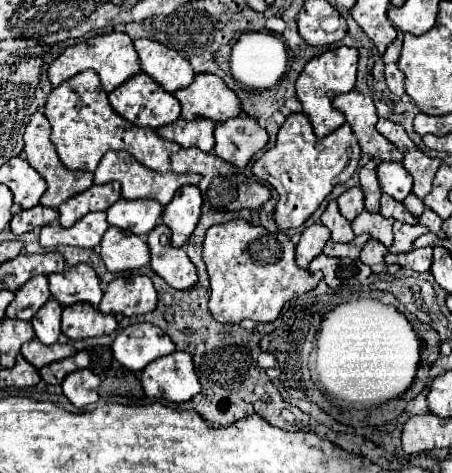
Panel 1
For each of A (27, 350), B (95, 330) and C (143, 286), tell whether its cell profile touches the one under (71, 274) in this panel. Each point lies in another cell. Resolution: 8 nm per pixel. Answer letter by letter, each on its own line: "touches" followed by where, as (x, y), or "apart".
A: apart
B: touches (81, 302)
C: touches (101, 299)

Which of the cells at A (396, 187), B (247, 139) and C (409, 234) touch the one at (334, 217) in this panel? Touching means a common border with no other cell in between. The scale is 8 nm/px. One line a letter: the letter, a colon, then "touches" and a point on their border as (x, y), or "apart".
A: apart
B: apart
C: apart

